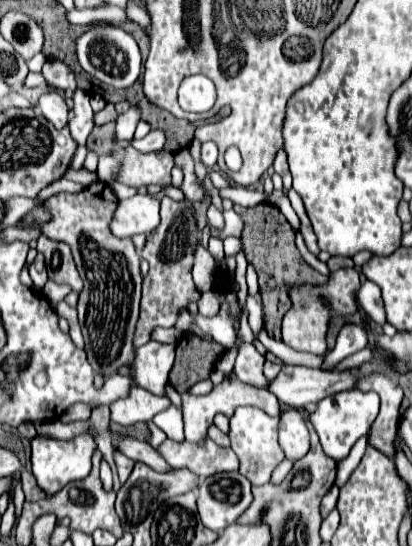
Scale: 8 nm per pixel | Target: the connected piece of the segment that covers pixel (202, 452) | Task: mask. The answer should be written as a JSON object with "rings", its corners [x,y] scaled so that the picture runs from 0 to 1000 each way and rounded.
{"rings":[[[507,800],[459,811],[449,808],[420,808],[400,804],[386,819],[381,830],[415,852],[415,855],[454,855],[488,877],[517,870],[517,866],[541,866],[541,863],[575,863],[580,859],[580,841],[566,830],[561,819],[532,819],[522,815]]]}

